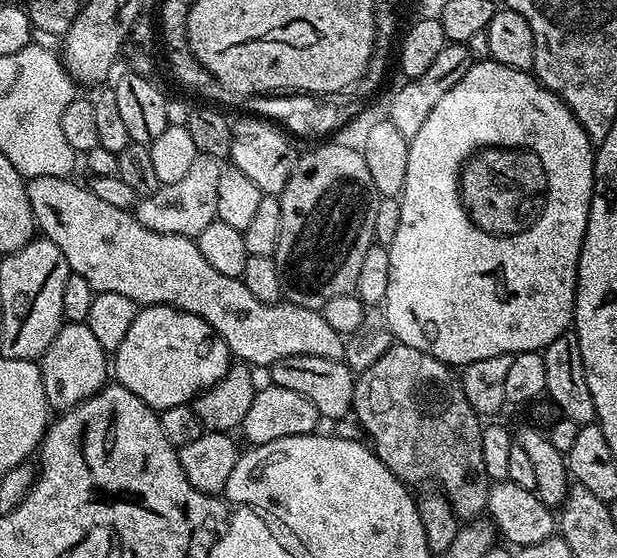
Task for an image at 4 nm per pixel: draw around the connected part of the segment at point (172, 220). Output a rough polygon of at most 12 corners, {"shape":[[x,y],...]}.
{"shape":[[219,157],[135,206],[150,231],[196,238],[216,220]]}

